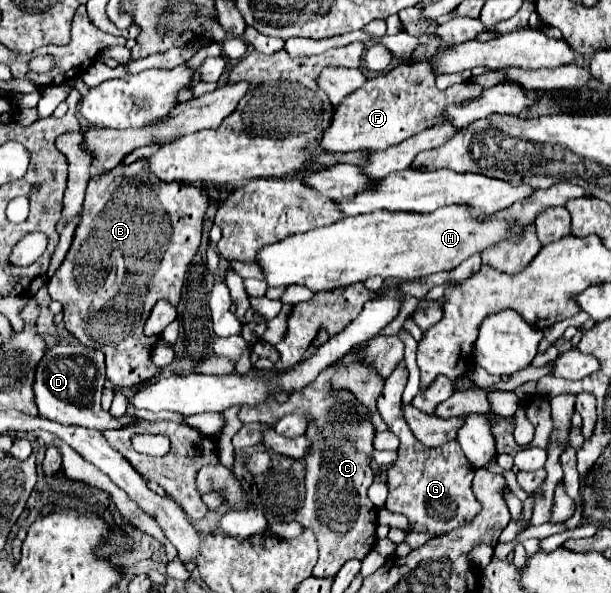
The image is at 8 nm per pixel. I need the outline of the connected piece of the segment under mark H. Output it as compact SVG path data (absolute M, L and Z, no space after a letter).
M448 206L438 208L432 214L412 214L412 212L372 212L360 214L346 220L338 220L330 226L322 226L310 232L292 234L276 244L268 244L260 248L256 256L256 264L260 266L268 286L292 286L300 284L310 288L312 292L332 292L336 288L346 288L358 282L364 282L370 276L396 278L400 282L422 278L442 270L454 270L460 262L464 262L474 252L484 252L492 244L498 244L506 238L518 238L522 234L522 226L514 224L508 230L504 220L484 220L472 218L468 206Z

